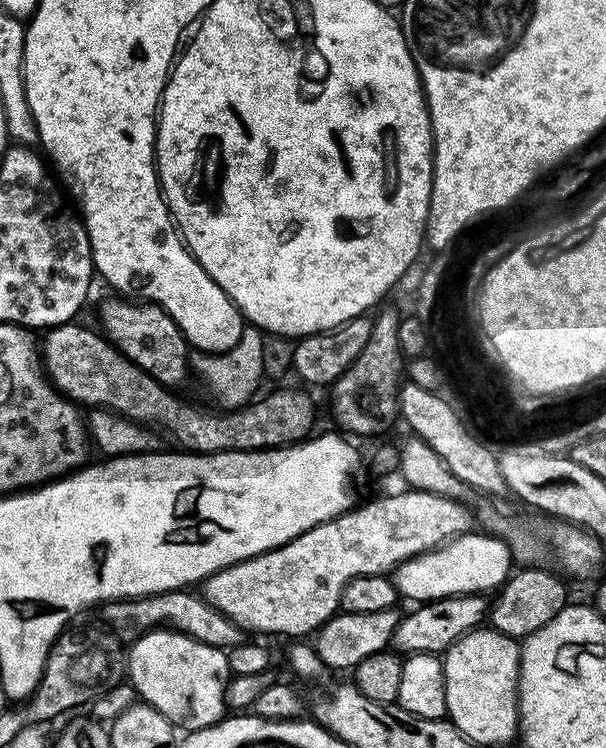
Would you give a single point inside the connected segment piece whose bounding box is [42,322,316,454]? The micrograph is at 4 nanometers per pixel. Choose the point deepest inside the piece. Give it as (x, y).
(83, 365)

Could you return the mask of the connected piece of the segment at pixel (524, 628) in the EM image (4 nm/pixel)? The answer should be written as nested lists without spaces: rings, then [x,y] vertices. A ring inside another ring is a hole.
[[[524,566],[519,569],[521,572],[513,571],[496,594],[499,594],[496,600],[494,598],[490,604],[491,627],[517,642],[534,634],[534,630],[542,630],[550,618],[558,618],[561,610],[570,603],[568,588],[563,584],[565,581],[555,571],[547,572],[540,567]]]

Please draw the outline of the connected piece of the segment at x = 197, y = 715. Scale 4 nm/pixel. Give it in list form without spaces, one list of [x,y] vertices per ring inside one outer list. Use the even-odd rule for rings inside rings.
[[[154,628],[127,649],[126,676],[137,697],[154,706],[177,729],[197,732],[225,719],[230,673],[223,648],[206,646],[172,628]]]

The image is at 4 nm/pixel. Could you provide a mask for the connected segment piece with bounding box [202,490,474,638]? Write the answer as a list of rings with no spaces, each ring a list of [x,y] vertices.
[[[407,491],[400,492],[397,496],[372,500],[362,508],[355,507],[330,522],[322,522],[306,530],[280,548],[271,548],[269,552],[218,570],[203,581],[204,599],[210,601],[219,612],[226,614],[226,618],[230,618],[235,627],[244,629],[248,634],[281,632],[284,636],[292,636],[288,638],[304,638],[307,637],[304,636],[307,632],[308,635],[315,633],[317,628],[337,615],[346,582],[359,576],[383,576],[391,573],[405,560],[429,552],[473,529],[474,514],[470,508],[466,508],[468,506],[465,503],[436,493]]]

